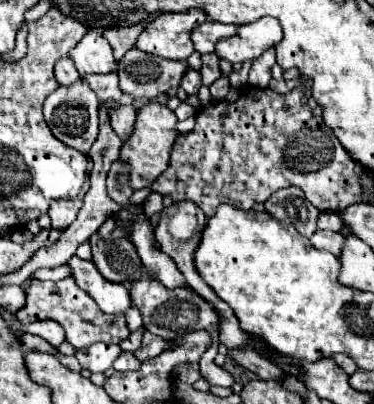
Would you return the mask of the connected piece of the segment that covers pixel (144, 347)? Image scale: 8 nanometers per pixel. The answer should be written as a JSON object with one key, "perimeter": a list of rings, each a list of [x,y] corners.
{"perimeter":[[[145,330],[145,336],[143,336],[143,342],[141,342],[141,348],[135,352],[135,358],[139,362],[145,362],[157,354],[163,352],[163,348],[171,348],[171,340],[163,340],[163,338],[157,338],[153,336],[149,330]]]}

